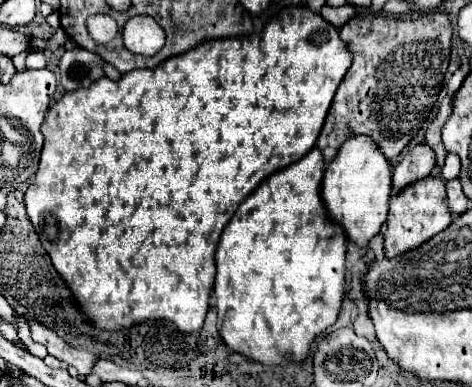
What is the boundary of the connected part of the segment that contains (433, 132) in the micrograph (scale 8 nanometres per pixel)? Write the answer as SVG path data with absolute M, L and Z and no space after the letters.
M445 103L441 105L437 117L431 121L431 125L427 127L427 133L425 133L425 143L435 151L435 157L437 157L437 165L441 167L443 161L445 161L445 147L443 147L443 141L441 141L441 127L443 123L447 121L447 117L451 115L451 103Z

